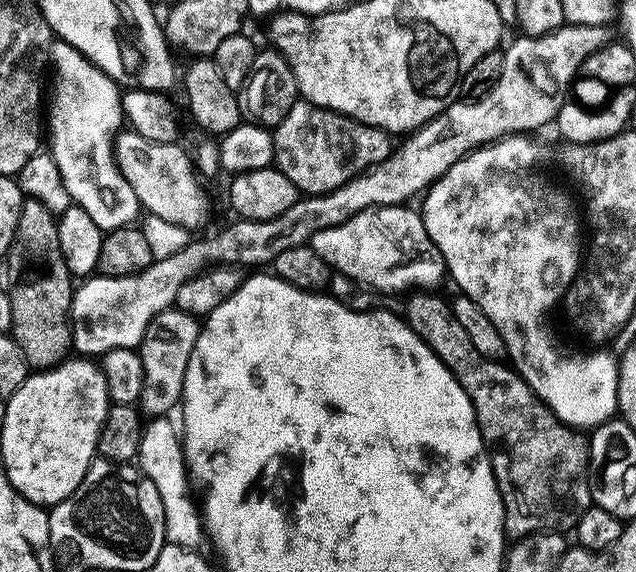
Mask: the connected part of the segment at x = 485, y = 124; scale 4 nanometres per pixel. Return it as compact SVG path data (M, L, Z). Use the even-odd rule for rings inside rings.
M569 23L561 25L556 31L552 31L548 35L540 35L539 37L527 37L525 35L518 35L518 38L511 43L507 49L504 49L502 53L502 66L500 67L500 79L496 79L496 83L488 90L482 97L476 97L473 99L456 99L446 112L440 117L433 117L427 125L423 125L421 129L414 130L405 138L406 141L402 146L395 148L388 159L384 159L380 164L374 165L371 169L367 169L364 173L359 173L348 183L344 183L340 187L336 187L331 193L316 193L313 195L299 196L296 203L292 203L292 207L288 207L288 211L284 211L284 215L276 215L276 219L260 219L259 221L244 221L241 219L234 219L227 229L222 230L216 234L215 237L210 237L207 241L198 241L198 239L191 240L189 245L184 247L184 251L176 251L176 255L168 255L168 259L160 259L159 261L153 261L152 264L144 271L139 273L133 273L132 275L124 275L123 277L104 277L101 275L91 275L81 282L75 288L74 298L70 304L70 340L72 342L72 349L75 354L78 355L101 355L112 351L113 349L138 349L142 344L144 335L148 331L148 323L152 323L152 319L156 319L156 315L160 315L160 311L171 308L174 305L176 299L176 291L180 291L180 287L195 274L199 273L209 263L221 263L223 265L229 265L231 267L238 267L242 265L254 265L250 267L266 267L269 266L276 259L276 255L280 255L280 251L288 251L288 247L300 247L310 242L312 235L316 235L316 231L322 231L328 227L336 227L340 223L344 223L348 219L352 219L352 215L356 215L360 211L365 209L375 209L377 205L400 205L405 206L409 197L417 198L419 195L425 194L426 190L430 188L434 182L439 181L444 175L444 171L448 171L448 167L455 165L461 157L465 157L467 153L472 152L473 149L479 149L482 145L489 145L491 141L499 141L501 137L509 137L511 135L526 135L531 131L530 129L538 129L541 125L546 125L555 120L558 115L558 106L560 104L560 98L562 92L569 87L574 81L574 76L579 76L584 59L588 59L588 55L595 53L600 47L611 44L612 37L610 37L609 28L606 25L571 25Z

